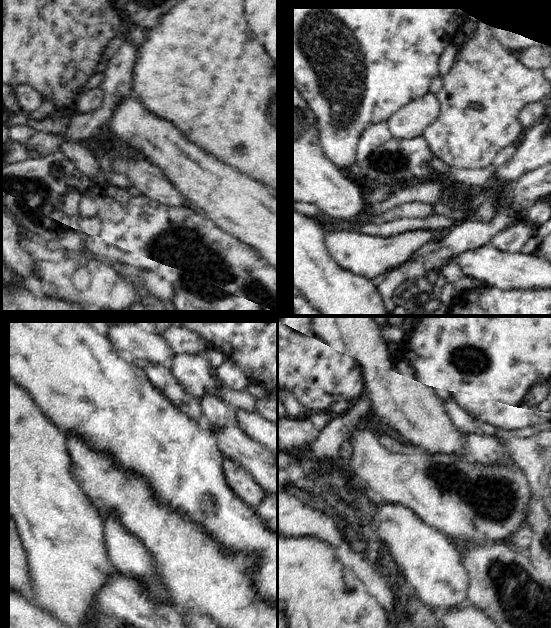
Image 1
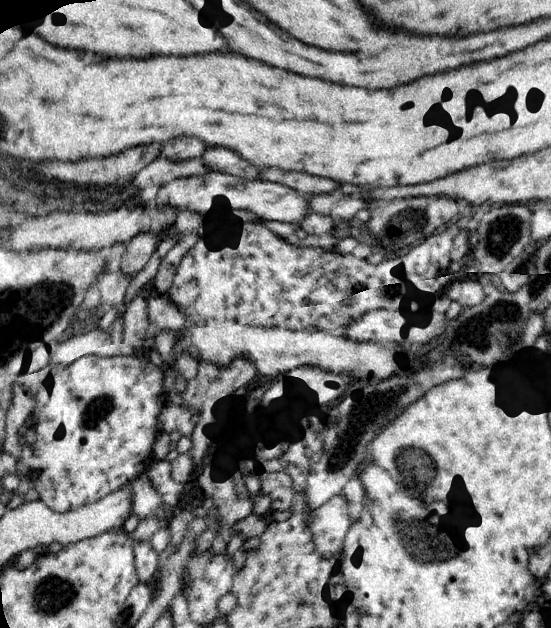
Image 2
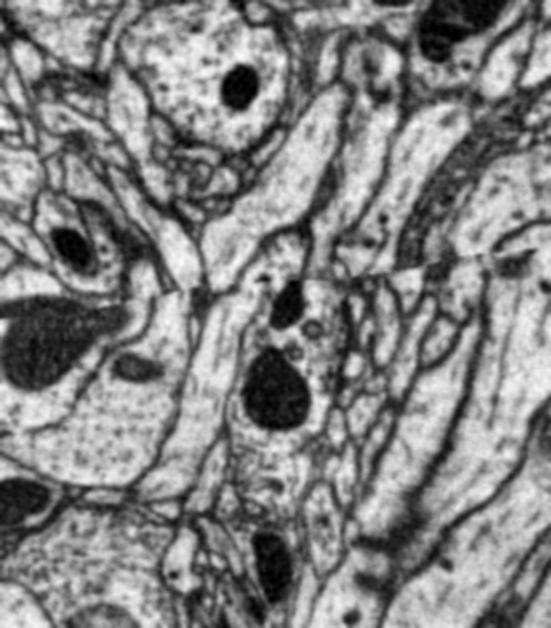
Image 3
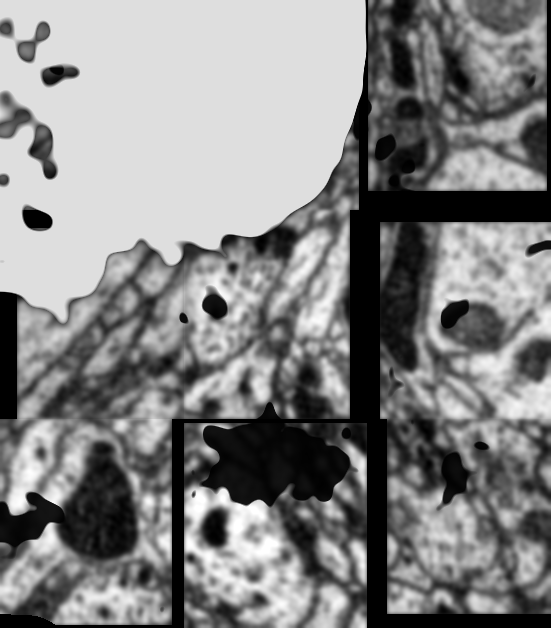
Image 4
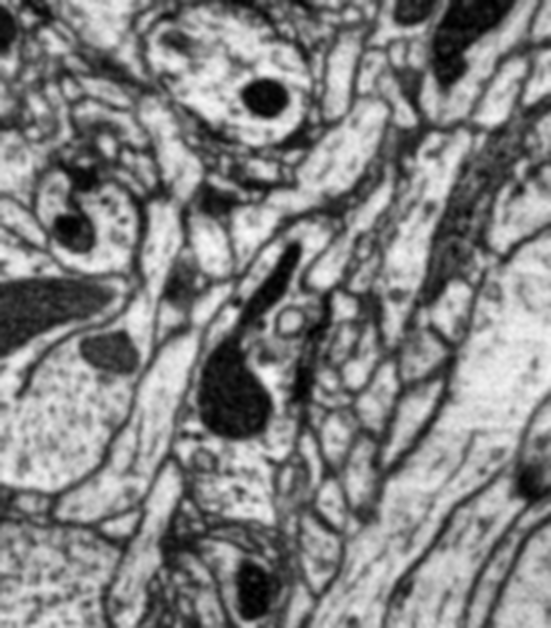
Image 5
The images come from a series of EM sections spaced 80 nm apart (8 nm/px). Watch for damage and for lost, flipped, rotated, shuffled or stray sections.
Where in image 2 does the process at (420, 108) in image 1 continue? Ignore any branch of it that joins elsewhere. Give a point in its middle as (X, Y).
(327, 525)

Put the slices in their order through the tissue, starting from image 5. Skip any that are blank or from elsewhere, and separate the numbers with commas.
5, 3, 1, 2, 4

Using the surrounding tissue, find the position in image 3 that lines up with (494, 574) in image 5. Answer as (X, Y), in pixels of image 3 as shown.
(510, 595)

